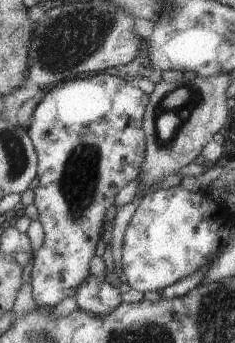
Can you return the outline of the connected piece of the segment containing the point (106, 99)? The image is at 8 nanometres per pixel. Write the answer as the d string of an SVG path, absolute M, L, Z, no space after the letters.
M98 73L98 75L94 74L82 78L76 77L57 83L55 87L46 93L44 99L42 99L36 106L36 109L34 109L32 123L30 127L28 127L27 132L30 139L32 139L38 158L37 174L40 175L40 180L38 187L35 189L33 203L39 210L39 220L44 230L44 244L33 254L34 263L32 263L33 267L31 272L32 293L38 307L44 309L54 308L55 305L66 299L66 297L75 295L76 291L78 291L78 287L80 287L80 283L82 283L86 277L90 277L90 262L94 255L96 255L96 245L98 245L98 241L102 238L103 225L107 221L106 211L112 205L115 205L115 199L118 193L120 193L120 189L126 187L130 181L134 181L134 179L139 176L142 163L144 163L146 157L147 143L145 140L143 119L148 102L149 95L131 81L118 76Z

